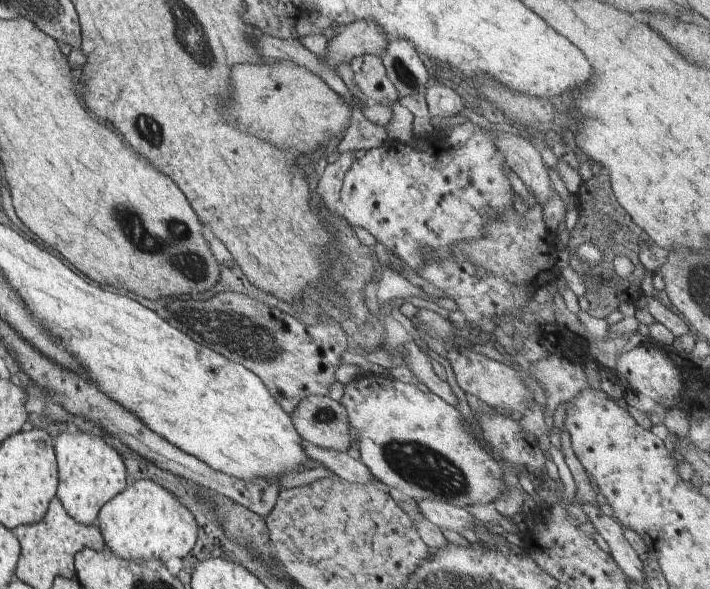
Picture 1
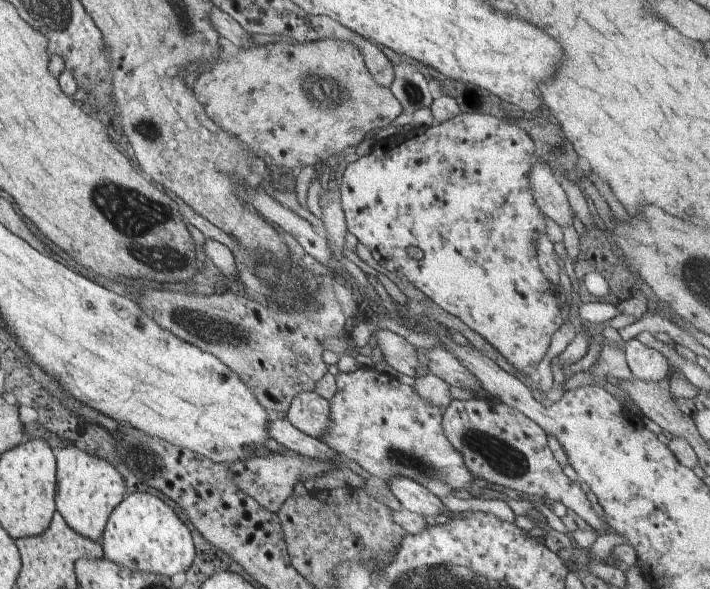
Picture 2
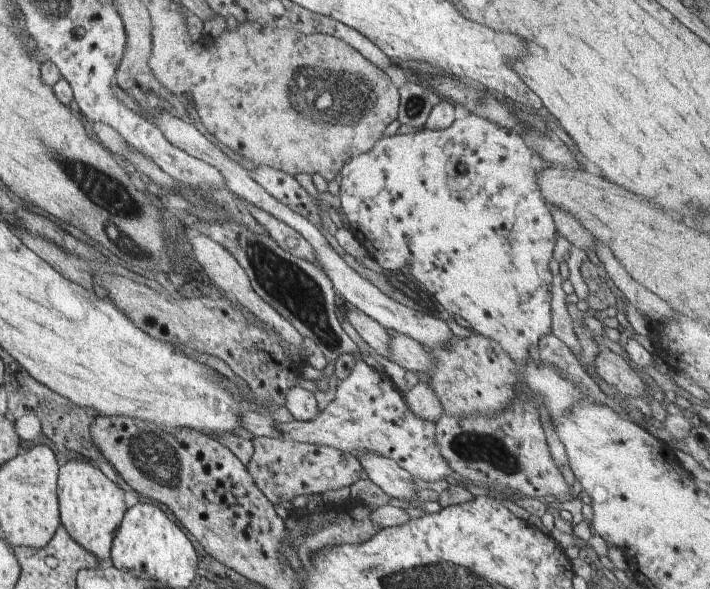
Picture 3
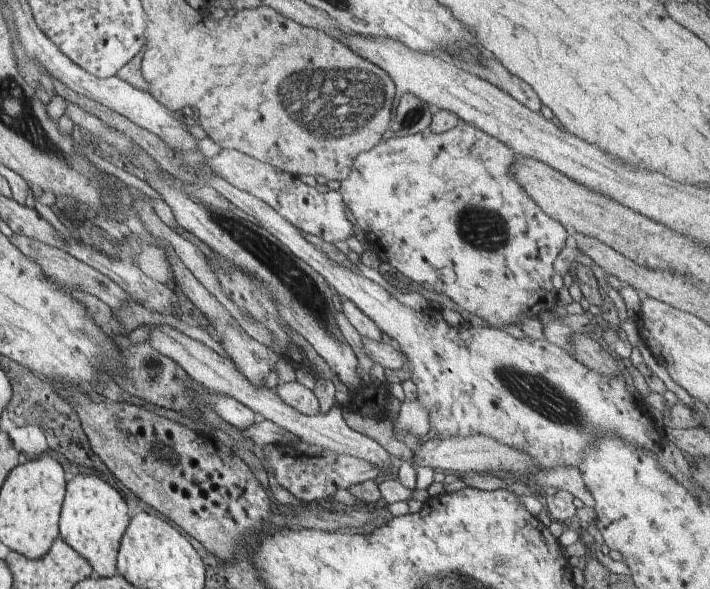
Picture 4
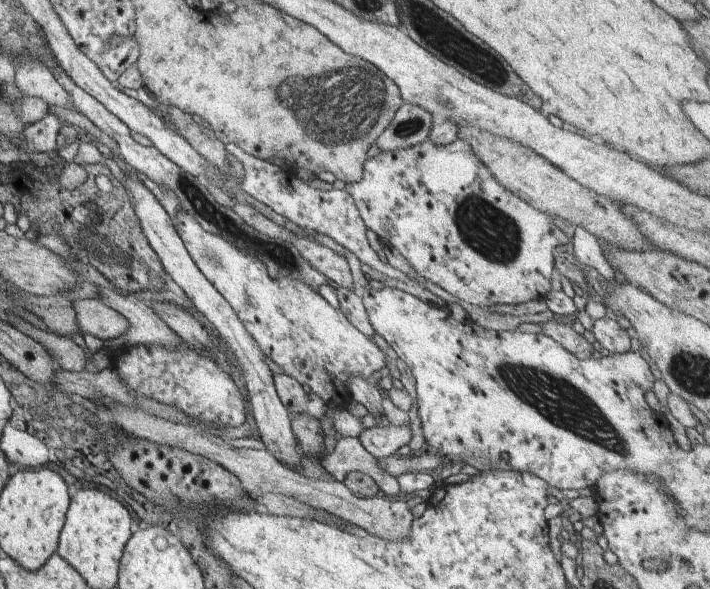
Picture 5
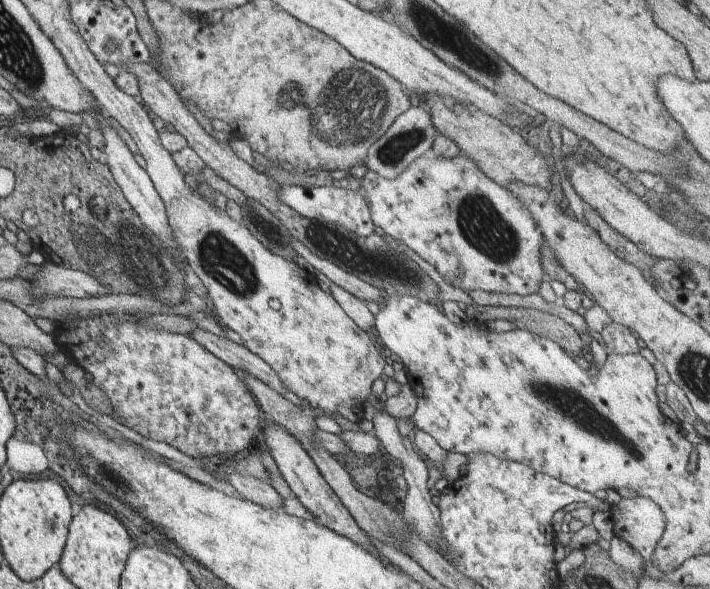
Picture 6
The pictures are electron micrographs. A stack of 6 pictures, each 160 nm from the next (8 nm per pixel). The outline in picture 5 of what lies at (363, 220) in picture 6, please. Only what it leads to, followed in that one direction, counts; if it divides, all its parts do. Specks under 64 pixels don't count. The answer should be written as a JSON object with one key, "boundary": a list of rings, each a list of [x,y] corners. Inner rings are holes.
{"boundary":[[[225,145],[227,152],[235,156],[238,162],[244,166],[244,176],[238,179],[238,183],[244,191],[266,206],[270,206],[274,212],[281,214],[284,218],[291,220],[294,224],[308,230],[309,232],[332,237],[336,242],[345,246],[346,250],[354,252],[359,260],[368,264],[372,269],[384,273],[386,276],[405,282],[411,281],[405,273],[394,268],[388,262],[383,263],[378,253],[373,251],[366,237],[367,226],[362,220],[360,211],[354,202],[353,196],[346,189],[320,190],[301,183],[288,171],[282,170],[277,165],[256,158],[244,152],[238,145]]]}

